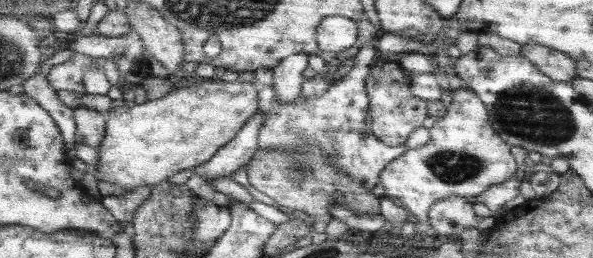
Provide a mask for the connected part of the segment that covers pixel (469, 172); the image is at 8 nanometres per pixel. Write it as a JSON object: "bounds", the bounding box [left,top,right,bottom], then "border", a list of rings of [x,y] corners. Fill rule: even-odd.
{"bounds":[377,88,517,237],"border":[[[457,88],[442,118],[428,128],[426,144],[404,150],[388,162],[379,174],[377,191],[414,216],[417,237],[430,233],[427,213],[432,203],[449,197],[467,199],[514,176],[517,164],[510,155],[510,145],[492,129],[488,111],[470,90]]]}

